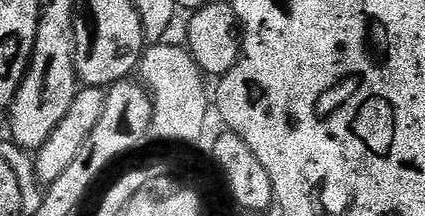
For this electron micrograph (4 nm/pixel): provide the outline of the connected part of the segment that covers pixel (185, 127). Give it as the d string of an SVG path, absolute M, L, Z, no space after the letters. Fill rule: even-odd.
M162 41L150 44L139 60L137 68L140 82L147 88L152 106L152 132L155 137L169 141L193 143L199 140L207 121L207 93L204 76L189 51L184 47L165 45Z

